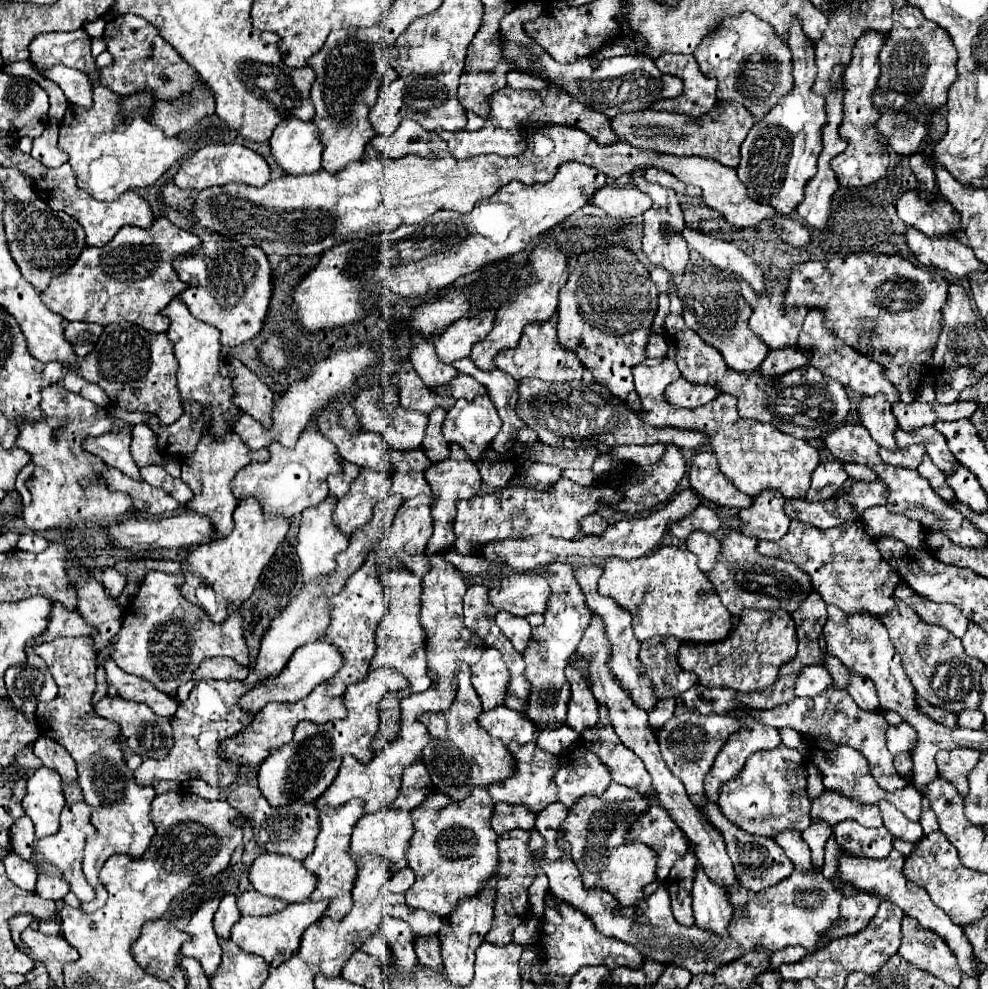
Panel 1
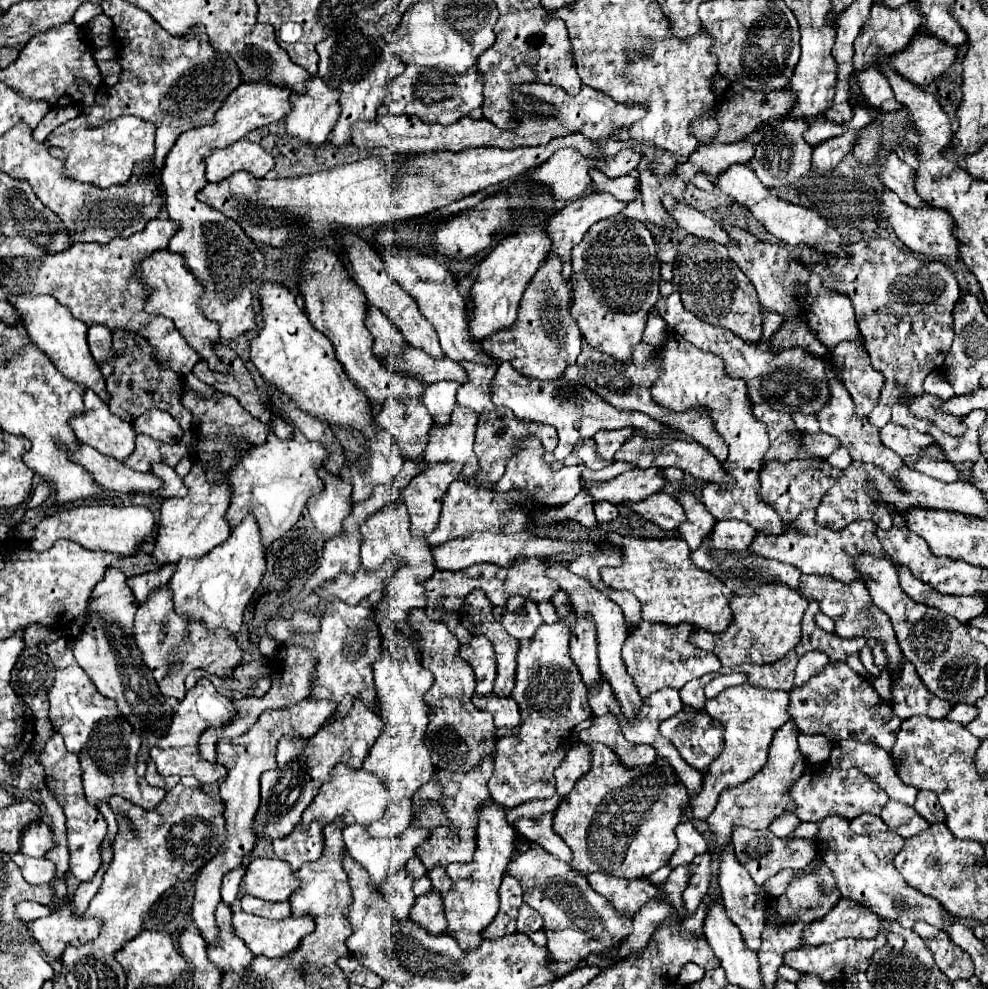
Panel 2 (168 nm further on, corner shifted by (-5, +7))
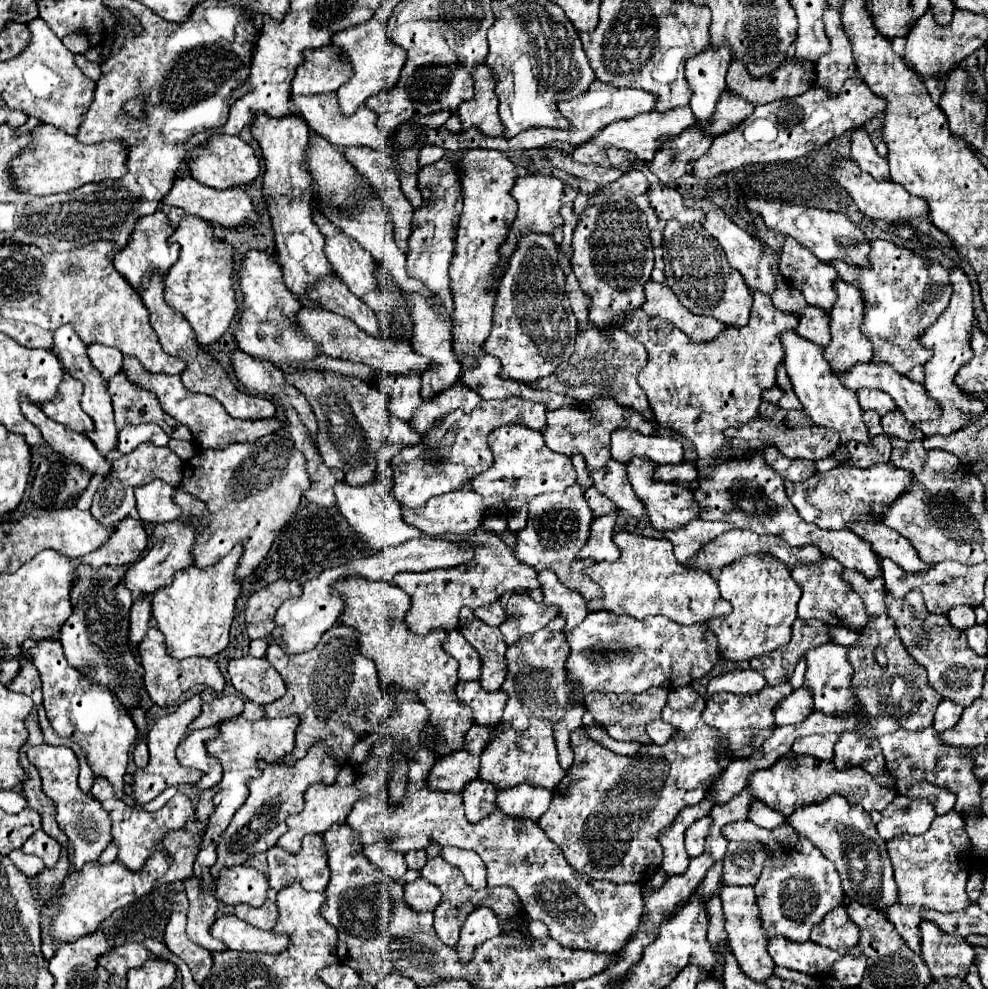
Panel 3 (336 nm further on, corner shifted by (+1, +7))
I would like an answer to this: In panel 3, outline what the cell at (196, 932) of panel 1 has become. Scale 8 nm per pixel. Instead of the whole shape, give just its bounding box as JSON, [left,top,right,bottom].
[195,716,299,878]

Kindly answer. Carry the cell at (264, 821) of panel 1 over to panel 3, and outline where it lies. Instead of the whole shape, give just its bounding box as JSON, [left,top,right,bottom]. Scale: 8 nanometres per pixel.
[267,834,331,892]

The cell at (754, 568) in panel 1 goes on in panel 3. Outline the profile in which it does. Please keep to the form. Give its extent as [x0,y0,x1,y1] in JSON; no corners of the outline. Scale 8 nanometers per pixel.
[665,518,733,564]

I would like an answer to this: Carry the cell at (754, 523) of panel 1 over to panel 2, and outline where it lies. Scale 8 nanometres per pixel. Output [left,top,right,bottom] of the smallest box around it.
[759,454,837,524]

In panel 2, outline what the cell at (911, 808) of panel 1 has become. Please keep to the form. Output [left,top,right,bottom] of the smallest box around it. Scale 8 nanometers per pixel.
[829,739,919,806]

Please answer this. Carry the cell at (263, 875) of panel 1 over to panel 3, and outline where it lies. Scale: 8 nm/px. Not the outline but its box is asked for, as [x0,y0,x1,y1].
[215,866,267,906]

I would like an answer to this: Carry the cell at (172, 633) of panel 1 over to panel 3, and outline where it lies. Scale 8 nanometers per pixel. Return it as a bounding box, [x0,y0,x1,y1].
[139,626,225,706]

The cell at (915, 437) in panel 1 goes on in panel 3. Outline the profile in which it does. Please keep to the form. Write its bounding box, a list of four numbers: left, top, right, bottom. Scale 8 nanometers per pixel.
[857,388,895,416]

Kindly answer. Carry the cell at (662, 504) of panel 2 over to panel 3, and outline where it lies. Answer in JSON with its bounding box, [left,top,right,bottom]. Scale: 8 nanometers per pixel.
[589,460,645,516]

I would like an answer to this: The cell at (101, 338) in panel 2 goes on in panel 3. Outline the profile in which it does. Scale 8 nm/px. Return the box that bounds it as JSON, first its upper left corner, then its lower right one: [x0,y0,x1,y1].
[87,344,123,384]

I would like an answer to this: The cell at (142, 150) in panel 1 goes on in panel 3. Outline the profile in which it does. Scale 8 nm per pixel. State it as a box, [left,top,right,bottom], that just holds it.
[11,126,127,196]

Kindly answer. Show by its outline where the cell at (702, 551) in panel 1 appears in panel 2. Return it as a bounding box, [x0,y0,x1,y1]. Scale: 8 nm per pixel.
[677,492,717,550]

